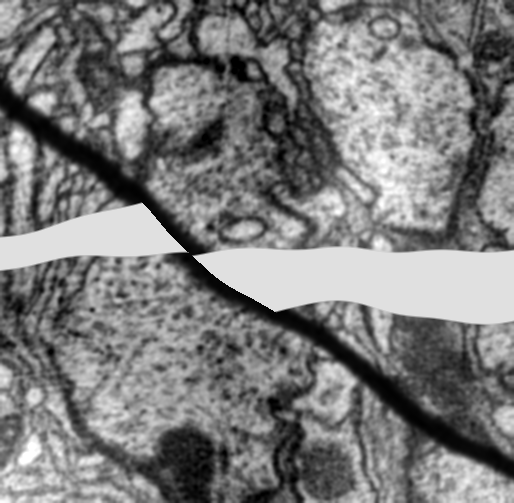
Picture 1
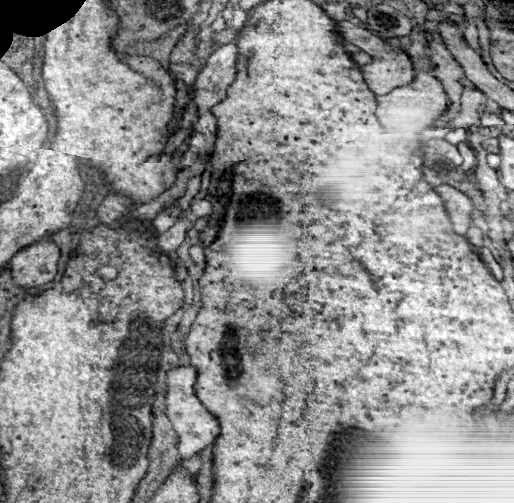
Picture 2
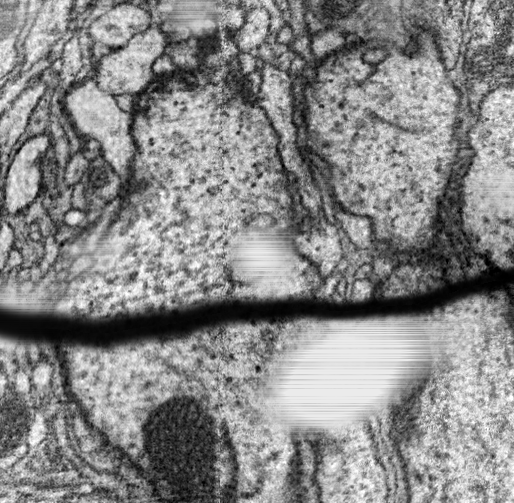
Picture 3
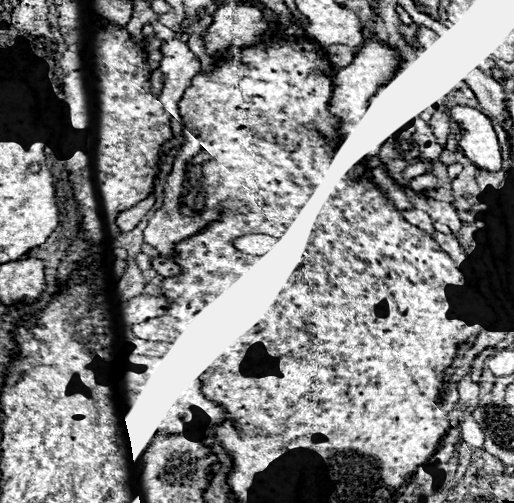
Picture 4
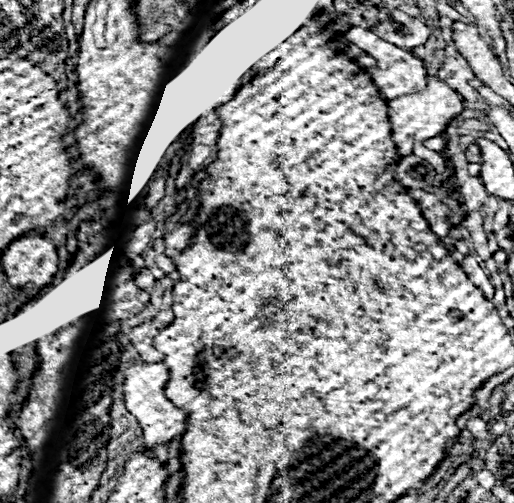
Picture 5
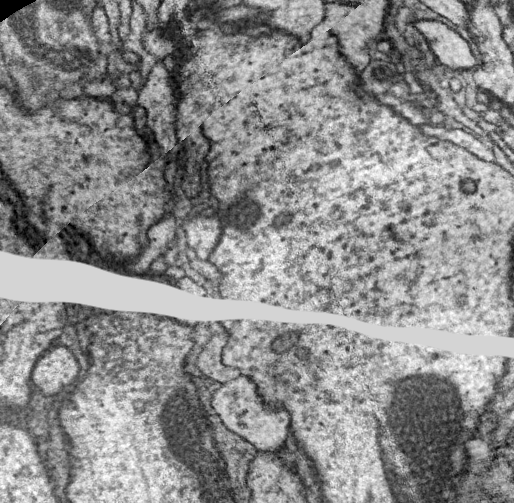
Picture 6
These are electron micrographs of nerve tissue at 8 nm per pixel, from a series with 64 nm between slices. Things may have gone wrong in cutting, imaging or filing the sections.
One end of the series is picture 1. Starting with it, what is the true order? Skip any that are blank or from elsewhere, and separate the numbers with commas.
1, 4, 3, 6, 5, 2

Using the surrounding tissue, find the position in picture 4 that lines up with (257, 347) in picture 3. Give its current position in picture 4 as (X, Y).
(270, 399)

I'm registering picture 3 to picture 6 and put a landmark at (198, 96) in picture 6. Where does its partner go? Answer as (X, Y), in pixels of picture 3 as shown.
(239, 108)

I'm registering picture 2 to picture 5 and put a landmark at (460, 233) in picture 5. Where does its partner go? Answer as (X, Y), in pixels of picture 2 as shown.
(474, 222)

